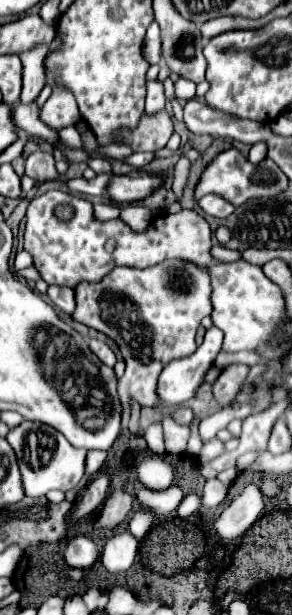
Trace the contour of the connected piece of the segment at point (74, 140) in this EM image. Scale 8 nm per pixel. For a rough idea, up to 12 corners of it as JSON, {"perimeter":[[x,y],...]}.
{"perimeter":[[68,126],[62,128],[60,140],[70,148],[82,148],[80,132]]}

